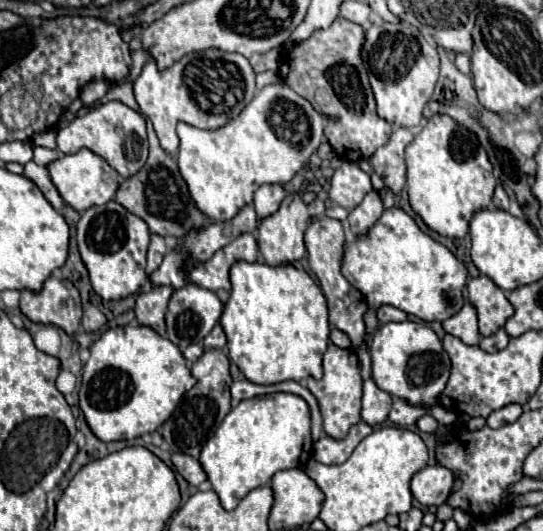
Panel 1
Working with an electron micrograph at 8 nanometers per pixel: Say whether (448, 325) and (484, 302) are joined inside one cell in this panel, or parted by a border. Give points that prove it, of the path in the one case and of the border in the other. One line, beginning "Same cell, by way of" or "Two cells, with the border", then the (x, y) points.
Two cells, with the border (467, 300), (470, 301), (470, 303), (473, 304), (473, 306), (476, 308), (478, 316), (478, 329), (482, 337)

